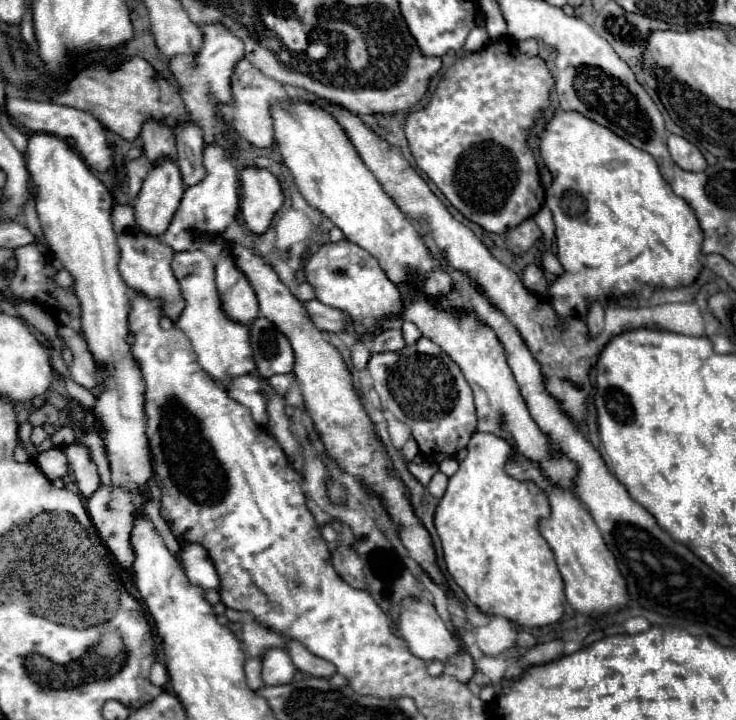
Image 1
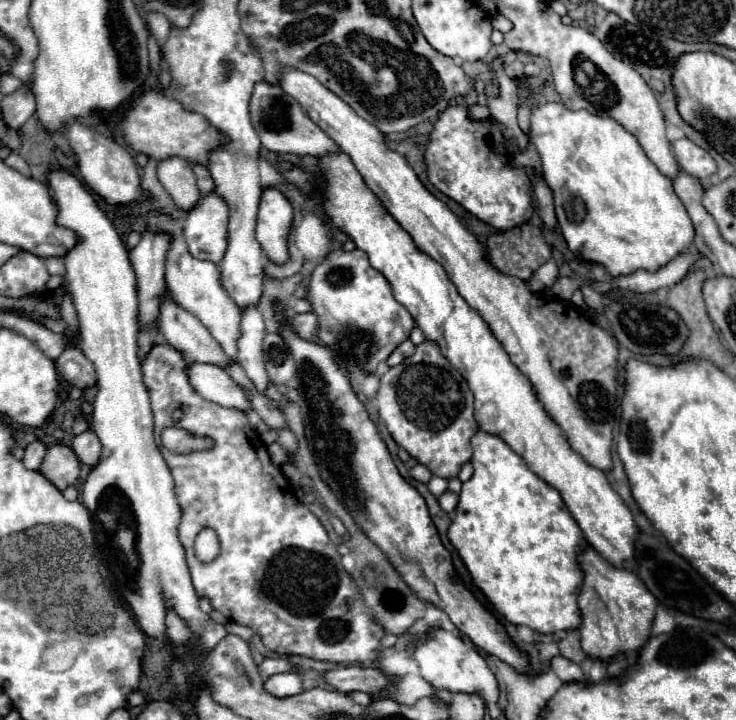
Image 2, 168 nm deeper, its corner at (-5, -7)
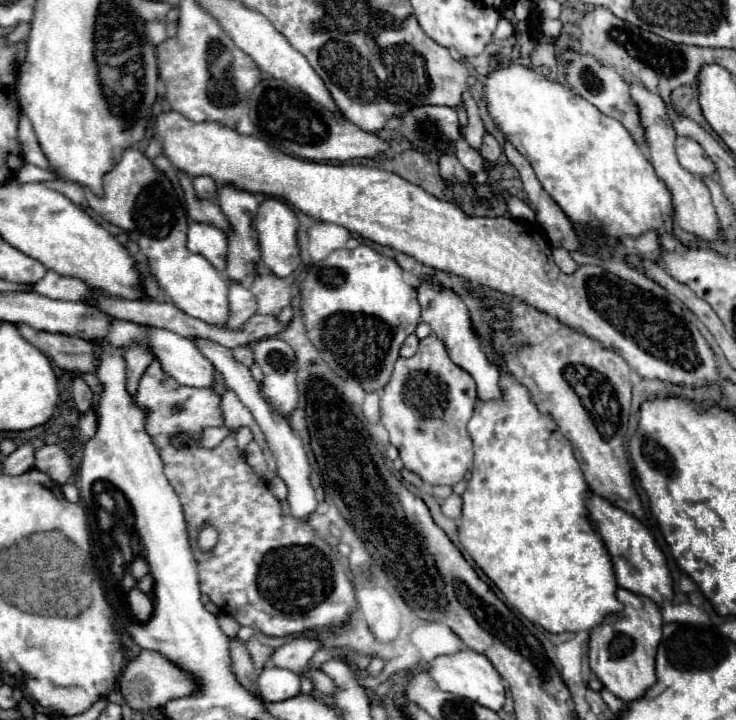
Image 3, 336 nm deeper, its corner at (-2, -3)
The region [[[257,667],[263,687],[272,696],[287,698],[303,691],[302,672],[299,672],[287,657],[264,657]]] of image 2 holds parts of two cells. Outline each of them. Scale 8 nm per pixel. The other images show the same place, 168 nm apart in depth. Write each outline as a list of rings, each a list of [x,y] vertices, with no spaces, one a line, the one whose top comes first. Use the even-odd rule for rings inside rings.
[[[279,656],[264,657],[264,660],[260,664],[257,664],[257,667],[263,682],[266,682],[274,674],[297,671],[297,668],[287,660],[287,657]]]
[[[297,670],[274,674],[266,682],[263,682],[263,687],[266,689],[266,692],[276,696],[276,698],[295,696],[303,691],[302,672]]]

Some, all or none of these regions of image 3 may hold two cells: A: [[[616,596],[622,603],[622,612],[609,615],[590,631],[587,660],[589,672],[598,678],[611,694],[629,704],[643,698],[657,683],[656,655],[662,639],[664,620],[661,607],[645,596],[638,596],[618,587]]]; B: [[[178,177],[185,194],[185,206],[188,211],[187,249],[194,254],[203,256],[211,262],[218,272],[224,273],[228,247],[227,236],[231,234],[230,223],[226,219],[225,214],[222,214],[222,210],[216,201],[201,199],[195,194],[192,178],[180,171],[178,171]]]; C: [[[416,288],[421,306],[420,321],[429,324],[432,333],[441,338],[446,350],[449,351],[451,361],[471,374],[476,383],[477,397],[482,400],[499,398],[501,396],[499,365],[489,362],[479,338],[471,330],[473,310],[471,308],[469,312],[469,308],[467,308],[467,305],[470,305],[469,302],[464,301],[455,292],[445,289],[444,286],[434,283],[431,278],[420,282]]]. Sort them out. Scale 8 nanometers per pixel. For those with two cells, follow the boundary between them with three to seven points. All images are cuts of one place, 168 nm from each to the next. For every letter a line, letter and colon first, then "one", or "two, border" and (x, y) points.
A: one
B: two, border (189, 221), (207, 222), (218, 227), (226, 236)
C: one

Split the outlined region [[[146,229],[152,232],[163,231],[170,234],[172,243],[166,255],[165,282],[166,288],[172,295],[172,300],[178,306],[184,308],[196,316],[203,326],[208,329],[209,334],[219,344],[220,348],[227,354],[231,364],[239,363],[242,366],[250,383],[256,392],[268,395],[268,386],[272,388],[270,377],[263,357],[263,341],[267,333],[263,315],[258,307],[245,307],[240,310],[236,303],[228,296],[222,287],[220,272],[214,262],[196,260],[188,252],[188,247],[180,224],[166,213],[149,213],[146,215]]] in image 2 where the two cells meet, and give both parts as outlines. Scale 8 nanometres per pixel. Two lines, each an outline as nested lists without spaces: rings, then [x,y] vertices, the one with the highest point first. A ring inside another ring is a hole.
[[[159,212],[149,213],[145,219],[146,229],[152,232],[163,231],[170,234],[172,238],[165,263],[166,288],[170,291],[172,300],[202,322],[203,326],[208,329],[209,334],[214,337],[220,348],[227,354],[228,361],[231,364],[238,363],[237,343],[241,336],[241,315],[243,310],[238,308],[222,287],[218,266],[214,262],[196,260],[192,257],[192,254],[188,252],[183,229],[181,229],[178,222],[173,220],[173,217]]]
[[[245,307],[241,315],[241,336],[237,343],[238,350],[238,363],[242,366],[247,378],[250,379],[250,383],[253,384],[256,392],[268,395],[268,386],[272,388],[270,377],[268,377],[268,371],[263,357],[263,341],[267,333],[265,328],[265,322],[262,318],[263,315],[258,307]]]

